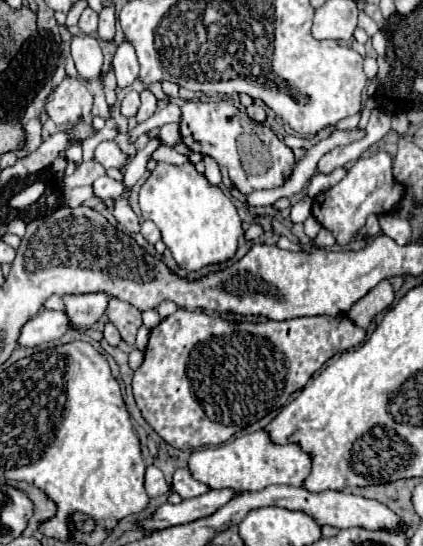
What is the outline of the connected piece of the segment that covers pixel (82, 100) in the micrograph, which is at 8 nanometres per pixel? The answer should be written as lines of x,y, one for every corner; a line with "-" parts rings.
65,77
61,85
49,93
43,111
49,119
63,127
75,127
91,115
93,97
79,77

